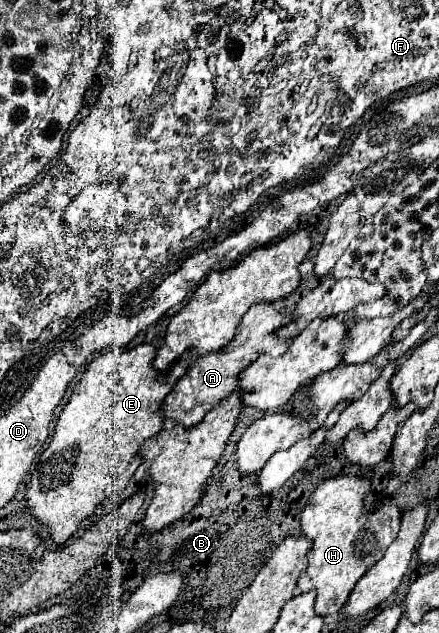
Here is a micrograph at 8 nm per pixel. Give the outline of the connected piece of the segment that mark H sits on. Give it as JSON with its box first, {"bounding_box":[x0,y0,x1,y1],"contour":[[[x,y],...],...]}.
{"bounding_box":[297,476,401,616],"contour":[[[337,476],[323,480],[311,500],[299,514],[301,534],[313,540],[313,548],[309,552],[309,566],[299,576],[297,588],[301,592],[315,590],[315,612],[319,616],[337,614],[347,596],[355,588],[357,580],[383,558],[387,546],[397,538],[401,516],[397,506],[383,506],[375,512],[363,512],[363,498],[371,492],[371,482],[357,476]]]}

